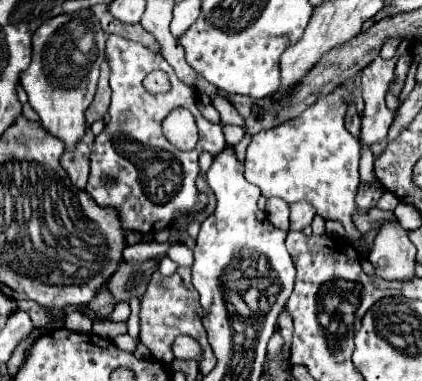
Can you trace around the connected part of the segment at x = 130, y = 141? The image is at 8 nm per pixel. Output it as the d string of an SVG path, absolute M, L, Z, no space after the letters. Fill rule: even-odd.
M108 36L106 40L106 60L110 66L110 88L112 88L112 104L110 104L110 122L106 124L106 128L102 130L100 136L96 136L92 154L90 154L90 178L88 178L88 186L86 192L96 200L98 206L102 208L114 208L120 216L120 222L126 230L134 230L134 232L142 232L142 234L152 234L158 232L160 228L166 228L176 212L200 212L206 208L208 198L198 194L196 190L196 176L200 172L198 166L198 156L202 150L210 150L212 154L218 154L224 146L224 134L222 134L222 126L220 124L212 124L208 122L200 110L196 108L196 90L182 84L178 80L178 76L174 74L174 70L170 68L170 64L160 56L154 54L152 50L144 48L138 42L130 42L122 36ZM152 70L164 70L170 76L170 92L166 94L150 94L144 90L142 80L148 72ZM174 108L188 108L198 124L200 130L200 140L196 144L196 148L192 152L180 152L178 148L174 148L162 134L160 122L162 118L168 116L170 110Z

